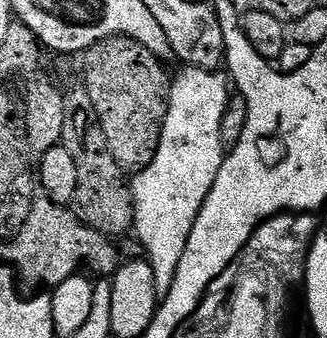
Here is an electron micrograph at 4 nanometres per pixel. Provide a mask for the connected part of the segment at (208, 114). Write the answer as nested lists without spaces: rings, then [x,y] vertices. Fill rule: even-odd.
[[[183,68],[179,78],[177,74],[171,84],[171,99],[167,105],[165,124],[153,164],[138,171],[133,178],[131,188],[131,195],[135,198],[133,234],[145,248],[146,261],[150,262],[153,268],[157,296],[161,300],[169,296],[169,288],[173,288],[173,276],[177,276],[177,264],[181,264],[189,232],[193,232],[193,224],[213,188],[213,180],[217,180],[217,172],[225,157],[225,147],[221,144],[221,116],[225,116],[225,108],[229,101],[227,86],[229,90],[229,78],[226,73]]]

